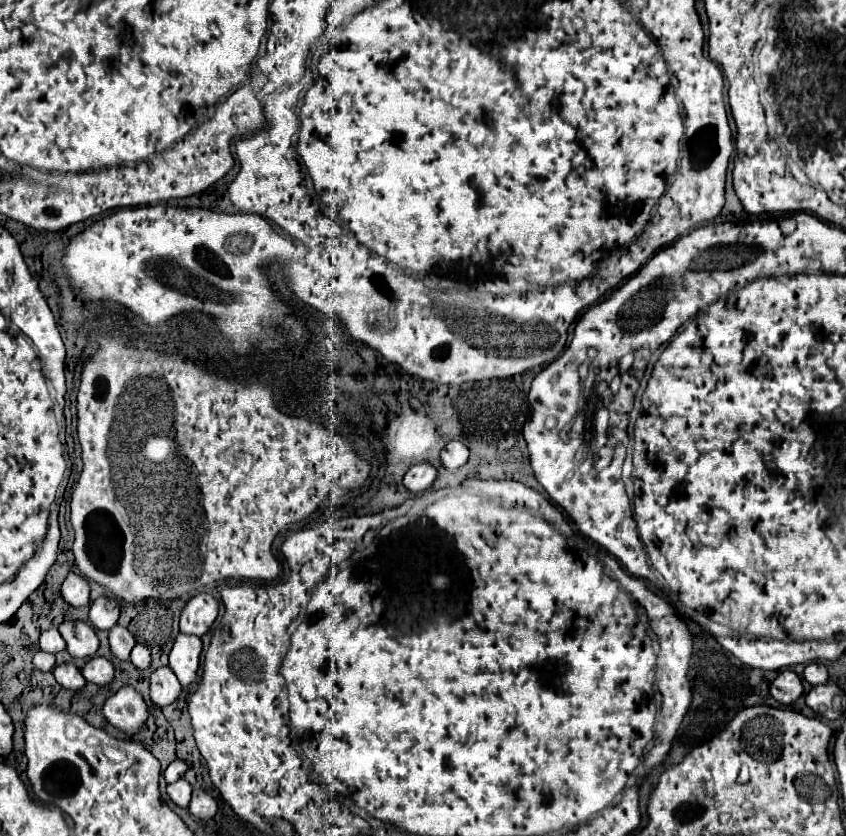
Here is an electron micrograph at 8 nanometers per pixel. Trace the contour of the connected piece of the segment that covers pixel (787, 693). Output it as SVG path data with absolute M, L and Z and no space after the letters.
M781 671L769 685L769 693L775 701L779 701L781 705L793 705L801 693L803 693L803 685L801 679L795 671Z

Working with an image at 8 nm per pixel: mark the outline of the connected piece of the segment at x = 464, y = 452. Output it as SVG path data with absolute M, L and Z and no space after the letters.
M459 441L447 443L447 447L441 451L441 463L447 471L457 471L467 463L467 459L469 459L469 449Z

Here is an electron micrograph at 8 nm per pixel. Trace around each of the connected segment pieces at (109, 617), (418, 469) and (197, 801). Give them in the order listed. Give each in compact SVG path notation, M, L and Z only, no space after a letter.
M109 597L95 599L91 603L91 609L89 609L89 619L91 619L91 625L95 629L109 631L119 621L119 603L115 599L109 599Z
M421 463L421 465L413 465L405 477L403 477L403 485L407 491L411 493L421 493L421 491L427 491L433 481L437 477L437 469L433 465L427 465L427 463Z
M193 791L189 811L199 819L213 819L217 813L217 801L205 791Z

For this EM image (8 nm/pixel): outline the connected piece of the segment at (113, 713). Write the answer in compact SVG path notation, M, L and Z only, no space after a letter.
M121 687L103 705L105 719L127 735L137 735L147 721L147 703L133 687Z

